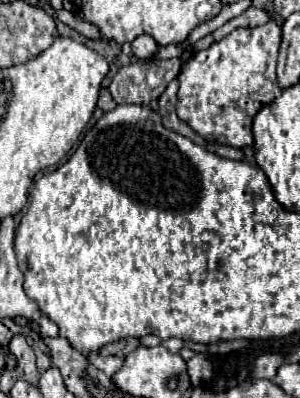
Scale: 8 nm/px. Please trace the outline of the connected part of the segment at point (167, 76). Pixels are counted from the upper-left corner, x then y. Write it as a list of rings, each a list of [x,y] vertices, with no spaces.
[[[179,57],[169,61],[153,61],[151,65],[139,61],[139,63],[121,67],[113,77],[109,91],[115,103],[145,105],[153,99],[159,99],[167,83],[175,79],[179,71],[181,71]]]

